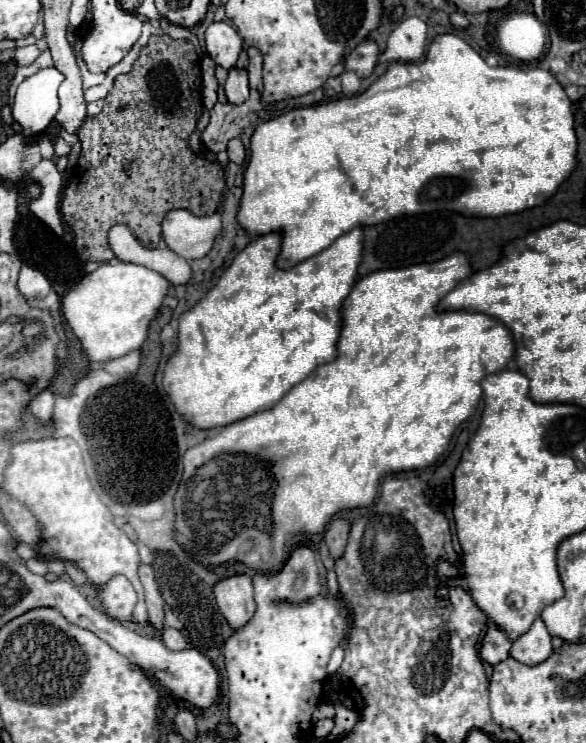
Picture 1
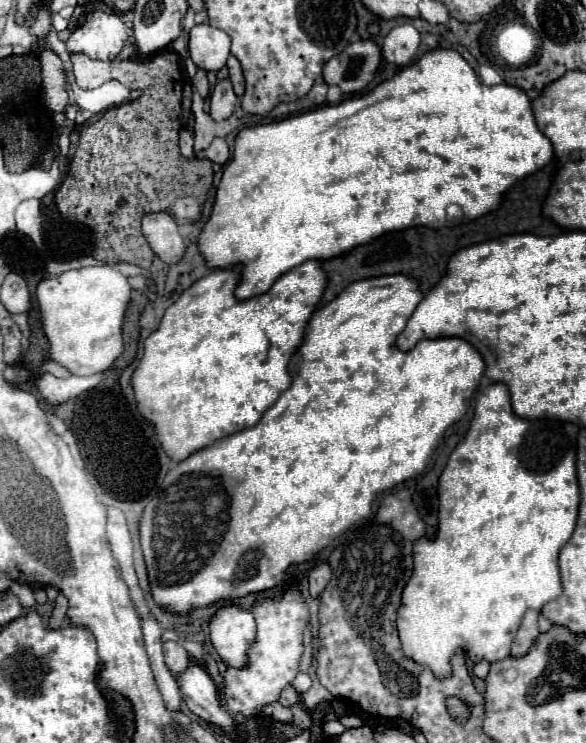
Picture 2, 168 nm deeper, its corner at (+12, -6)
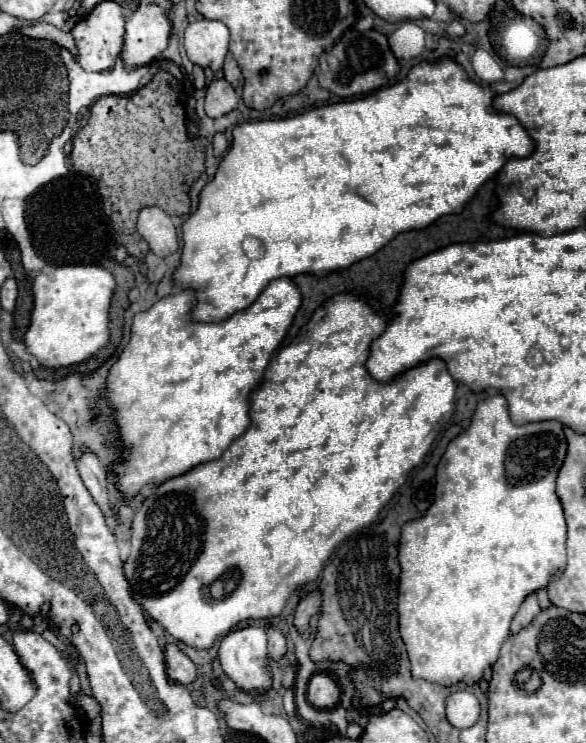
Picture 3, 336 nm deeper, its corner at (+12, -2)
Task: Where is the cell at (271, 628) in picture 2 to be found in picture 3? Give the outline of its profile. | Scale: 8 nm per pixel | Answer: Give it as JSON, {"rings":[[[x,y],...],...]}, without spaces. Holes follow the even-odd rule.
{"rings":[[[268,628],[268,656],[266,660],[272,664],[272,662],[278,662],[280,658],[286,656],[288,652],[288,642],[286,642],[286,636],[282,634],[282,630],[278,628]]]}

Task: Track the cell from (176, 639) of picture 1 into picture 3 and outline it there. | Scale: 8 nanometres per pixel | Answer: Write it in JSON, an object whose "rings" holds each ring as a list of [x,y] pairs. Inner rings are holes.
{"rings":[[[174,642],[166,644],[164,656],[166,656],[166,674],[170,680],[180,684],[190,684],[196,680],[194,662]]]}

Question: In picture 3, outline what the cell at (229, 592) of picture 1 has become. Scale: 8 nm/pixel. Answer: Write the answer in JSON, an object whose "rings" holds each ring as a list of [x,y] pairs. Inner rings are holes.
{"rings":[[[246,626],[228,632],[220,640],[218,658],[222,664],[222,670],[236,682],[236,686],[244,692],[256,692],[256,690],[268,690],[272,684],[272,674],[268,662],[266,662],[266,632],[260,626]]]}

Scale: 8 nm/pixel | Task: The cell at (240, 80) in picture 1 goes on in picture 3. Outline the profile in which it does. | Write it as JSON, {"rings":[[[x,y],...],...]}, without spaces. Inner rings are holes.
{"rings":[[[214,80],[206,90],[206,114],[220,118],[238,106],[238,96],[226,80]]]}

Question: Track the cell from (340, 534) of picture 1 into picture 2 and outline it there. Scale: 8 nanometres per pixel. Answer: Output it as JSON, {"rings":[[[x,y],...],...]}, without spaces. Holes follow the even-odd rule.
{"rings":[[[326,562],[316,564],[316,568],[312,568],[312,570],[310,570],[310,574],[308,574],[308,582],[310,582],[310,596],[312,596],[312,598],[318,598],[318,596],[324,592],[324,588],[326,588],[328,580],[330,580],[330,566],[328,566]]]}

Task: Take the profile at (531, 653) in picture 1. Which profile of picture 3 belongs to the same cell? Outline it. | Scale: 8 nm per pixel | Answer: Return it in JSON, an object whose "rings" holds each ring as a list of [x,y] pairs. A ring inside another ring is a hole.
{"rings":[[[532,594],[532,596],[528,596],[528,598],[524,600],[524,604],[520,606],[520,610],[518,610],[518,614],[516,614],[516,618],[514,618],[512,626],[510,626],[510,632],[512,632],[512,634],[518,634],[518,632],[524,630],[526,626],[530,626],[530,622],[532,622],[538,614],[540,614],[540,606],[538,606],[538,600],[536,600],[536,594]]]}

